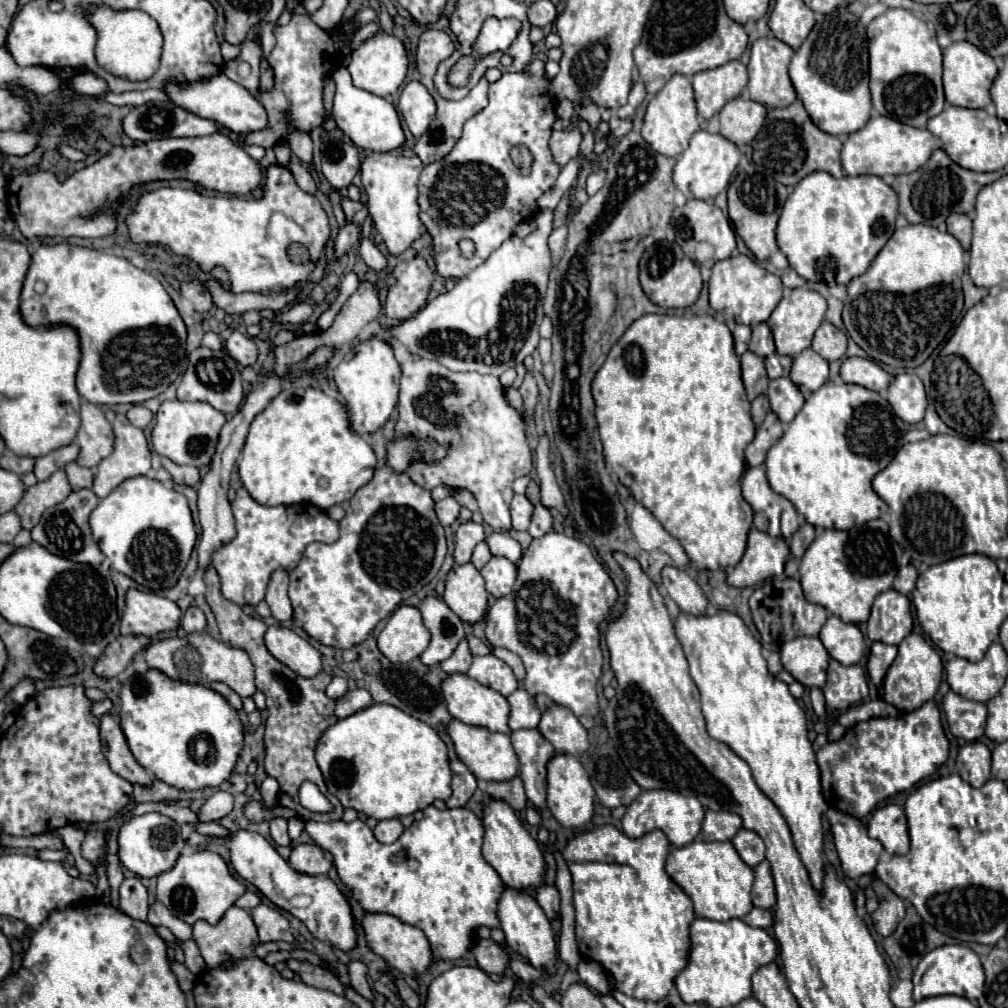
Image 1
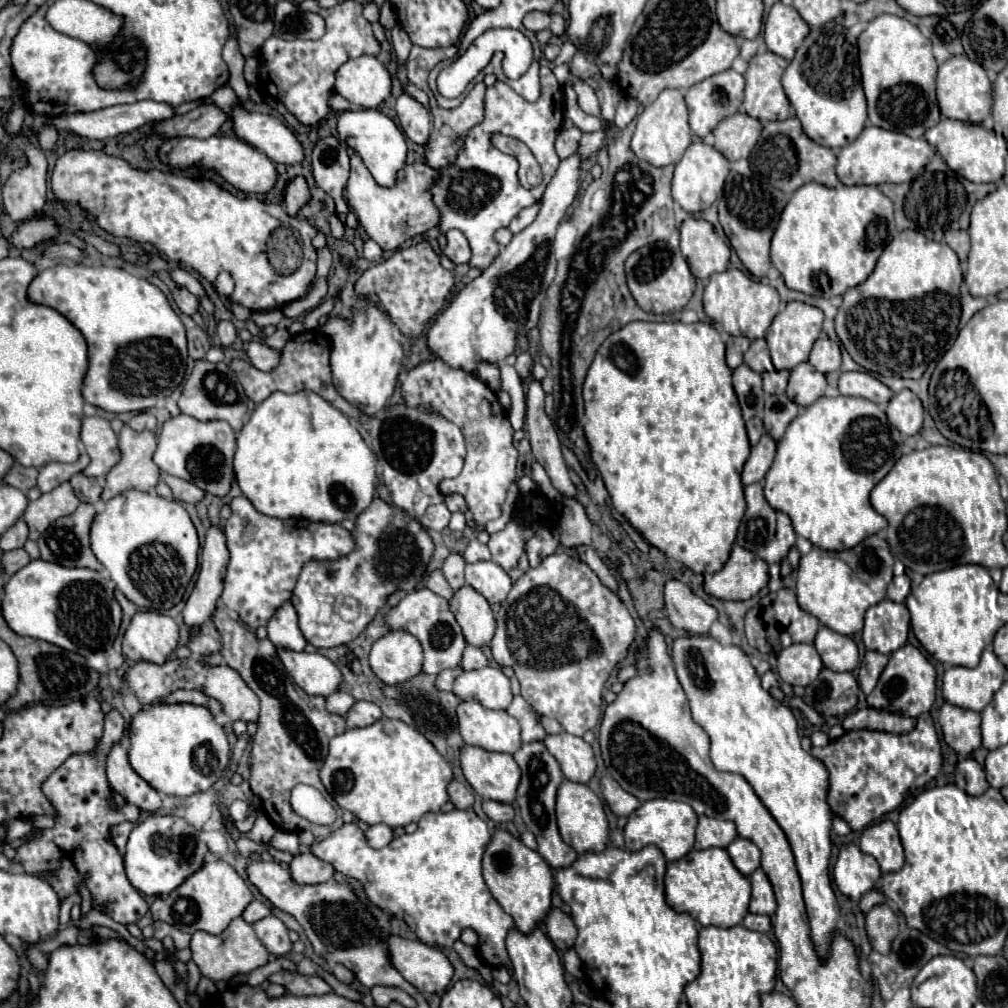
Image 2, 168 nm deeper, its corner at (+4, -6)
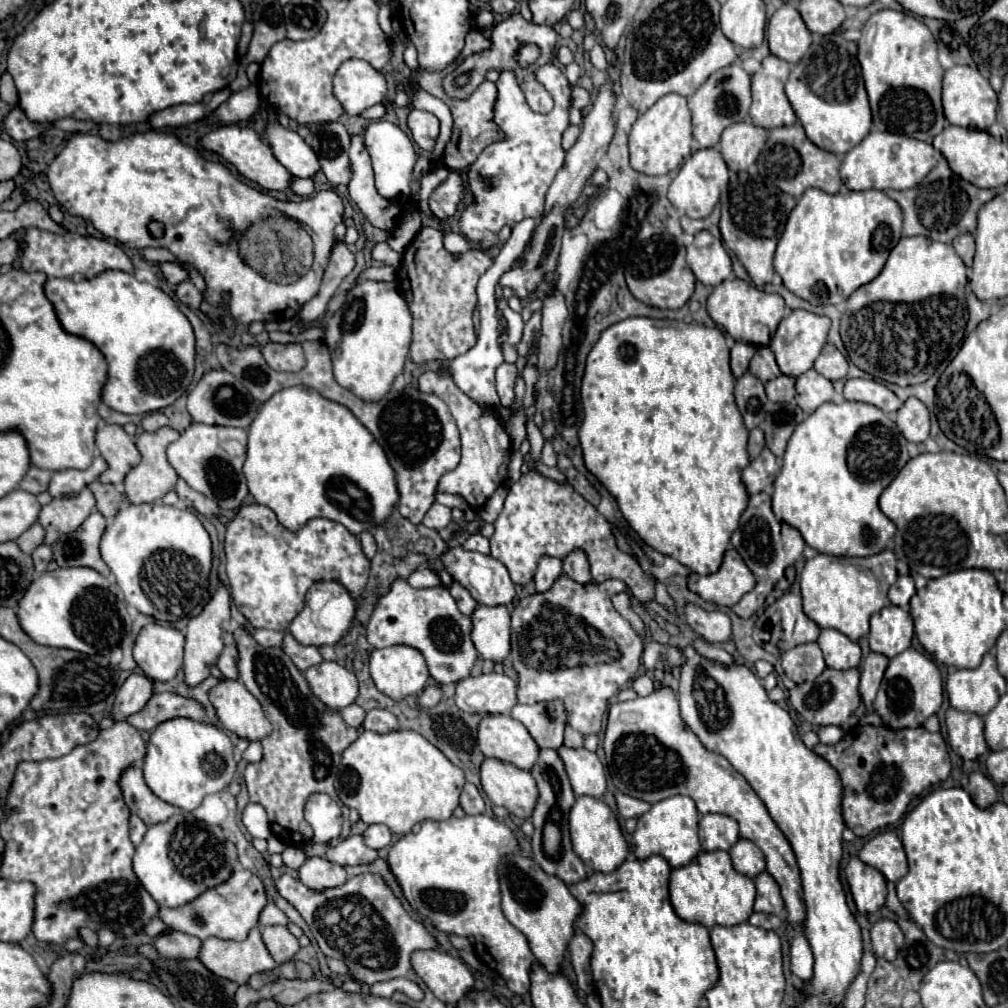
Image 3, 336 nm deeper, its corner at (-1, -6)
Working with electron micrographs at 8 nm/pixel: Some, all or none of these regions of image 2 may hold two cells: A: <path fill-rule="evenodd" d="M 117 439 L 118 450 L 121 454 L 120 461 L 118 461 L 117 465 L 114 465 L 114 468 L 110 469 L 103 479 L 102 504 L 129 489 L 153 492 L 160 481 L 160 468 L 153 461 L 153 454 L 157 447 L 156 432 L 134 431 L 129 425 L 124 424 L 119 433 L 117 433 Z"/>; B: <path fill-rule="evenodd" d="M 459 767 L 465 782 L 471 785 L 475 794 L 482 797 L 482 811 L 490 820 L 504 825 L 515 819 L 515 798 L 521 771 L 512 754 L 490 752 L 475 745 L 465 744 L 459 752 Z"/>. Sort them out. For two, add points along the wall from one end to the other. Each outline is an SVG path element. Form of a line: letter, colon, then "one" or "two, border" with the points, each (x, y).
A: one
B: two, border (483, 800), (490, 798), (514, 804)

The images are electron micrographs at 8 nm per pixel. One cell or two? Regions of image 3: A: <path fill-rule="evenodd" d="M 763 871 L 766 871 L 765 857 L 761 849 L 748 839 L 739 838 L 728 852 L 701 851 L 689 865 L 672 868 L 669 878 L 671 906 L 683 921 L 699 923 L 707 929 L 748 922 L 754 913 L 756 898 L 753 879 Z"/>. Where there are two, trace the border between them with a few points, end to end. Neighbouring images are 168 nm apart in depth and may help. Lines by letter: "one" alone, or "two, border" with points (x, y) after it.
A: two, border (728, 852), (732, 865), (739, 872), (752, 879)

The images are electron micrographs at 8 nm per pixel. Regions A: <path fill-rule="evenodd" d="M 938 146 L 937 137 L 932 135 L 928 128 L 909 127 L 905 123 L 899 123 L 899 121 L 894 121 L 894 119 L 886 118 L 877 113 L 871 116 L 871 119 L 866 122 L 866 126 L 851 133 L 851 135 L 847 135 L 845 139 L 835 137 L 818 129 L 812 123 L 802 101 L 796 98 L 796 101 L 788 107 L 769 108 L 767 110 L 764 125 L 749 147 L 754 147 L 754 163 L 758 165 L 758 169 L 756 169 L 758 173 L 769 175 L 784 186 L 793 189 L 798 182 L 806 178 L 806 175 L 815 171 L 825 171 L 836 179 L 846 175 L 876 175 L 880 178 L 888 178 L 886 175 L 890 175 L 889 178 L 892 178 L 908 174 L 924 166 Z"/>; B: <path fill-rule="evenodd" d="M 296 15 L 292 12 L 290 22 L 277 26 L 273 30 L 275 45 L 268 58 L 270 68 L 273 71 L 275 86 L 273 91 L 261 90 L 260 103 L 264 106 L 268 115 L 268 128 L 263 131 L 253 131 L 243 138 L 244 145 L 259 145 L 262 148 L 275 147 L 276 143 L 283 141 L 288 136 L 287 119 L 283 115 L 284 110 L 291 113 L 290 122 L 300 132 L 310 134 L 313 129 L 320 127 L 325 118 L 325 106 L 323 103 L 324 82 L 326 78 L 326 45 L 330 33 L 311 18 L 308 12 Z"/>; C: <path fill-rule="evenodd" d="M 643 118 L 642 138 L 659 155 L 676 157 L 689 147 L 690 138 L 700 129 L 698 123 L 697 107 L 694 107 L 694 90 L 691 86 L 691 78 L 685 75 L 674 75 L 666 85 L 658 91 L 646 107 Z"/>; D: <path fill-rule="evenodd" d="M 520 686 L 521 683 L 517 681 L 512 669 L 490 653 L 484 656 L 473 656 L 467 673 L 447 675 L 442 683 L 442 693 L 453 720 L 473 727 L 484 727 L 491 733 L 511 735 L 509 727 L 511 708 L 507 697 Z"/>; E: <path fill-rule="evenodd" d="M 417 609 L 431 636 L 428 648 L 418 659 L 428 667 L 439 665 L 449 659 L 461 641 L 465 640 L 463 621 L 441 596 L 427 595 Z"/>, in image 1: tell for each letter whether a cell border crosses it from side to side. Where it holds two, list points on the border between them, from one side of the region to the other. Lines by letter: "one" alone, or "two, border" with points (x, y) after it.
A: two, border (843, 139), (840, 150), (840, 164), (846, 174)
B: one
C: one
D: two, border (465, 674), (481, 684), (497, 690), (506, 698)
E: one

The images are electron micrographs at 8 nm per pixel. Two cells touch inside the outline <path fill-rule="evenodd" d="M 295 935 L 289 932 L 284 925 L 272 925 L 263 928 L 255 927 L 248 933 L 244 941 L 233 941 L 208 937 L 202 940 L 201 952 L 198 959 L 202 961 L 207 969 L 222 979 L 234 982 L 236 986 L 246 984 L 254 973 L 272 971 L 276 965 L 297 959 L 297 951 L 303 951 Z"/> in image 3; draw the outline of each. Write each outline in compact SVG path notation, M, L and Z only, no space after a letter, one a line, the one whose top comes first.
M272 925L261 928L262 939L272 955L275 964L289 962L297 959L297 951L303 951L298 938L289 932L284 925Z
M255 927L248 933L247 939L244 941L233 941L218 939L218 937L208 937L202 940L201 952L198 959L202 961L207 969L211 970L214 975L222 979L228 979L234 982L236 986L246 984L254 973L264 973L272 971L276 964L267 949L263 939L261 929Z

